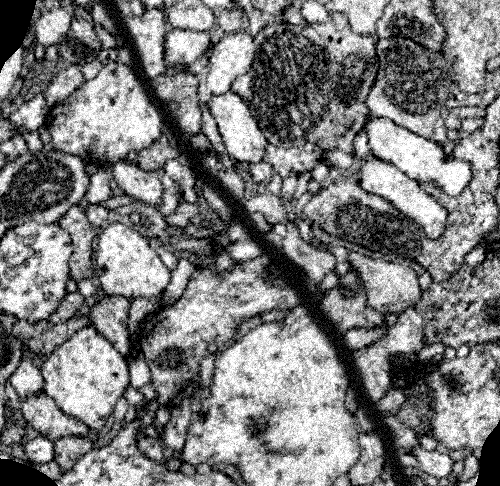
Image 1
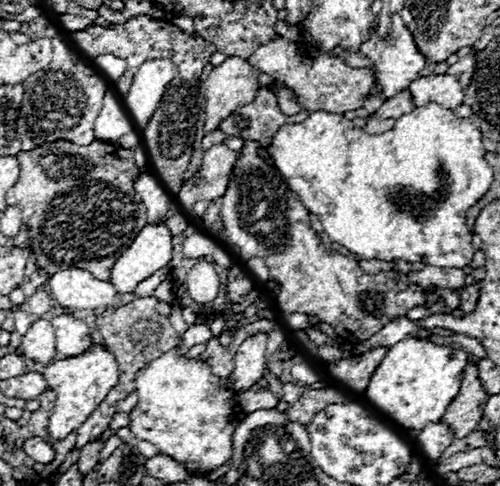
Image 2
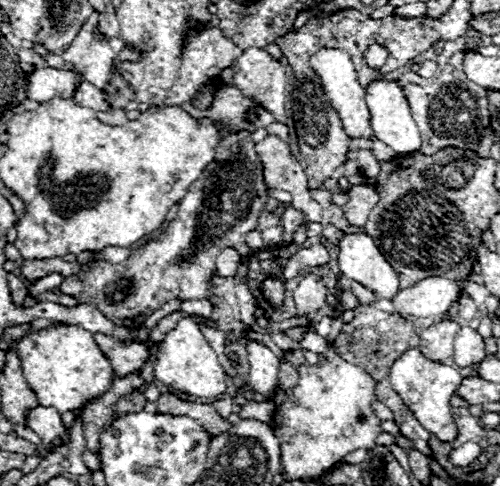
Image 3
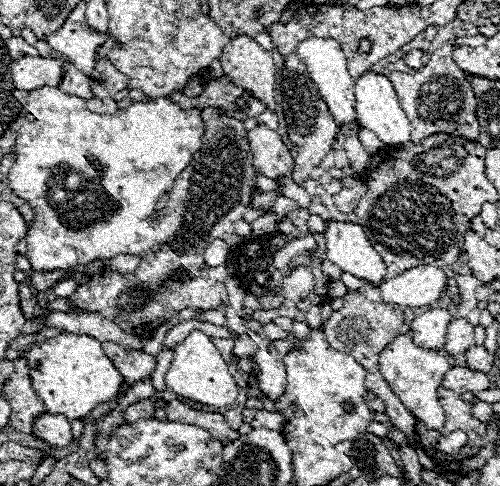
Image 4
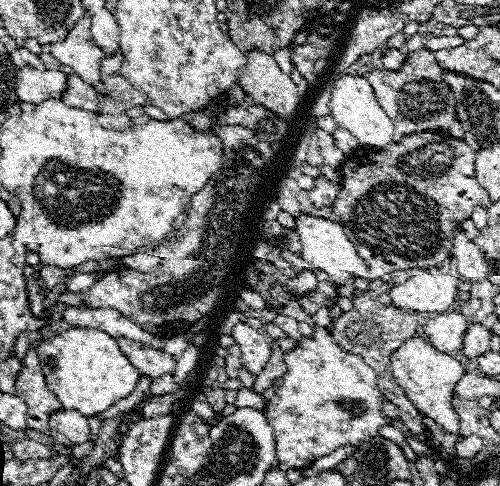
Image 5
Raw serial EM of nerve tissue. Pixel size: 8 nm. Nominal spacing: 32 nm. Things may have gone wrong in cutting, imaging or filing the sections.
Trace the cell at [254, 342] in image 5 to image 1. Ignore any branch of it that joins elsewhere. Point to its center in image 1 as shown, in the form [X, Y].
[144, 185]

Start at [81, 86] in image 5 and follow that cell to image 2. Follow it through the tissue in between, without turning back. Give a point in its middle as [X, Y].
[401, 104]

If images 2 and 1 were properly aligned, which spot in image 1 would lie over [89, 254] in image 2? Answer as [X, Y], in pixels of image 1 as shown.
[261, 79]

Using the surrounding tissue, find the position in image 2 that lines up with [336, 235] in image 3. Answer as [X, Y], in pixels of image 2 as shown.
[176, 224]

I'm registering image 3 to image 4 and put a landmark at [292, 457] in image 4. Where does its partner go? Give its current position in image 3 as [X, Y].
[281, 447]

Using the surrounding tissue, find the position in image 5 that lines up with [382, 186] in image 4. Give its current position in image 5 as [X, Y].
[361, 186]

